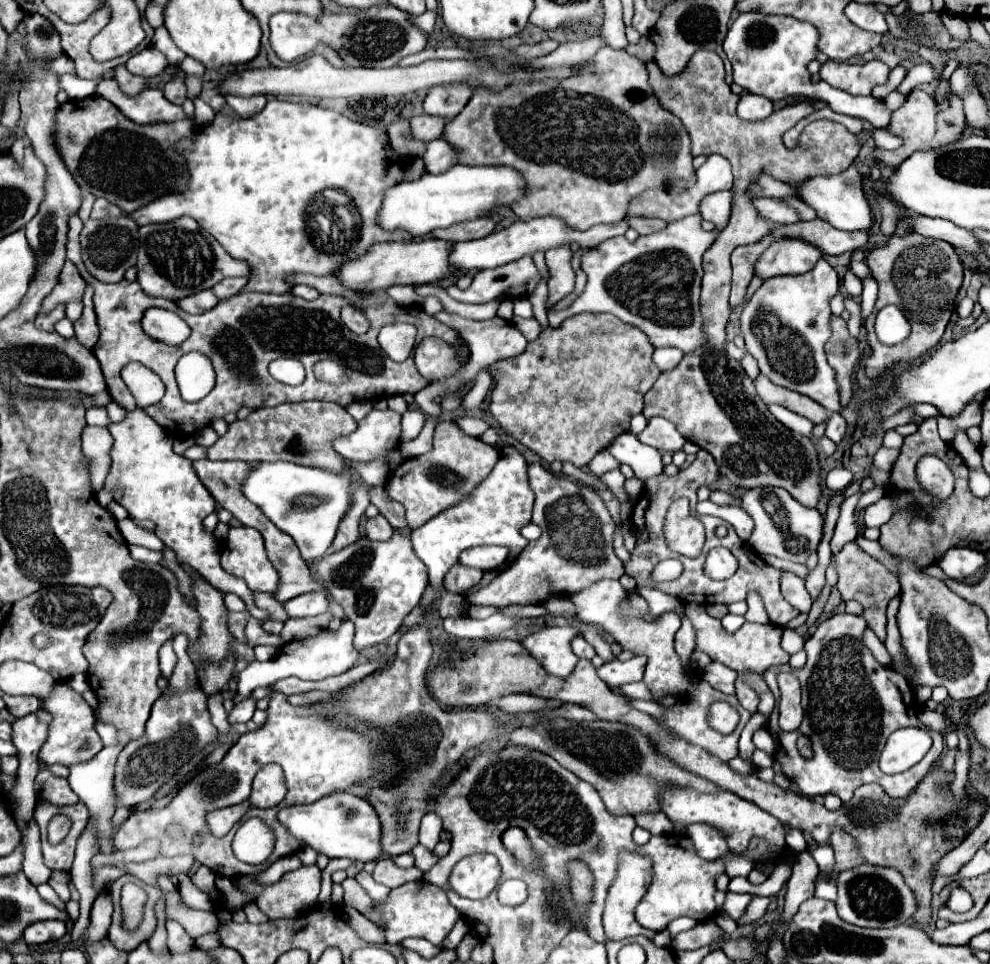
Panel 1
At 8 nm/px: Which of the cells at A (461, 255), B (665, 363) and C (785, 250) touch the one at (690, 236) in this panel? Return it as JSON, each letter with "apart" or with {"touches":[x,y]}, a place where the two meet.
{"A":{"touches":[604,240]},"B":{"touches":[671,346]},"C":"apart"}

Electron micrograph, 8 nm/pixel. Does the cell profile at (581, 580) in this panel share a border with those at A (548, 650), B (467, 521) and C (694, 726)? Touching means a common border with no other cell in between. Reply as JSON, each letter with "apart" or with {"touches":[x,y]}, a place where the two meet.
{"A":"apart","B":{"touches":[531,490]},"C":{"touches":[592,584]}}

